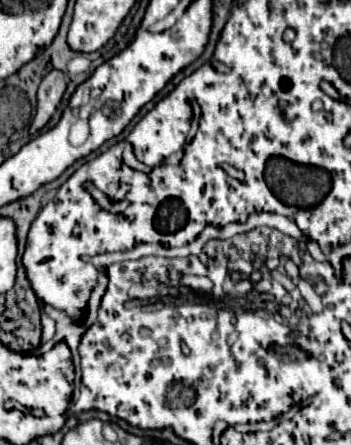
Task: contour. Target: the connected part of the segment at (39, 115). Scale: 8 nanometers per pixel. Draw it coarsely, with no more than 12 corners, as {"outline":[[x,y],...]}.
{"outline":[[49,71],[37,91],[35,135],[55,113],[63,93],[63,71]]}

